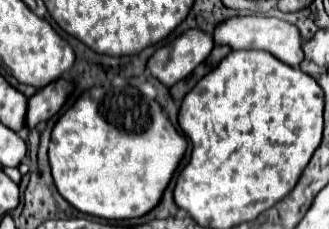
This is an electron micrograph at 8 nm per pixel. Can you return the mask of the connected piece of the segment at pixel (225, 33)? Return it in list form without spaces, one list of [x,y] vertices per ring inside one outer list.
[[[236,16],[236,18],[230,18],[214,30],[214,42],[216,44],[228,44],[232,50],[252,50],[252,48],[266,50],[266,52],[274,54],[276,58],[280,58],[282,62],[286,62],[288,66],[294,66],[294,68],[298,68],[300,62],[304,60],[300,30],[296,26],[292,26],[290,22],[284,22],[280,18],[270,18],[270,16]]]

